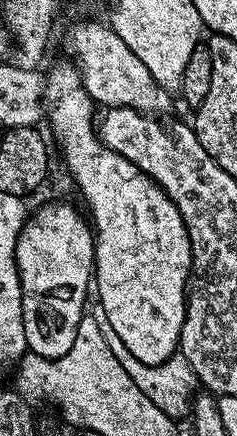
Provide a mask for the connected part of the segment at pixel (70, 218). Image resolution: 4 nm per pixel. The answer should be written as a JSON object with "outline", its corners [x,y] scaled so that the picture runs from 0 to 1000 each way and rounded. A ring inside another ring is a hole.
{"outline":[[[203,466],[105,500],[101,523],[76,544],[68,606],[93,663],[93,736],[118,805],[160,819],[241,823],[295,810],[295,791],[312,791],[312,773],[329,773],[329,745],[363,720],[354,693],[397,649],[405,544],[376,505],[342,493],[287,466]]]}

